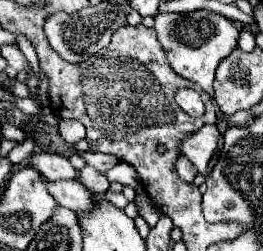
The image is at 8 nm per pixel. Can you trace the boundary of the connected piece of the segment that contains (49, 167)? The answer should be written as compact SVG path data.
M37 151L37 153L31 155L29 165L35 167L49 181L55 181L55 179L75 179L75 175L77 175L77 171L71 167L69 159L65 159L61 155L55 155L55 153Z

